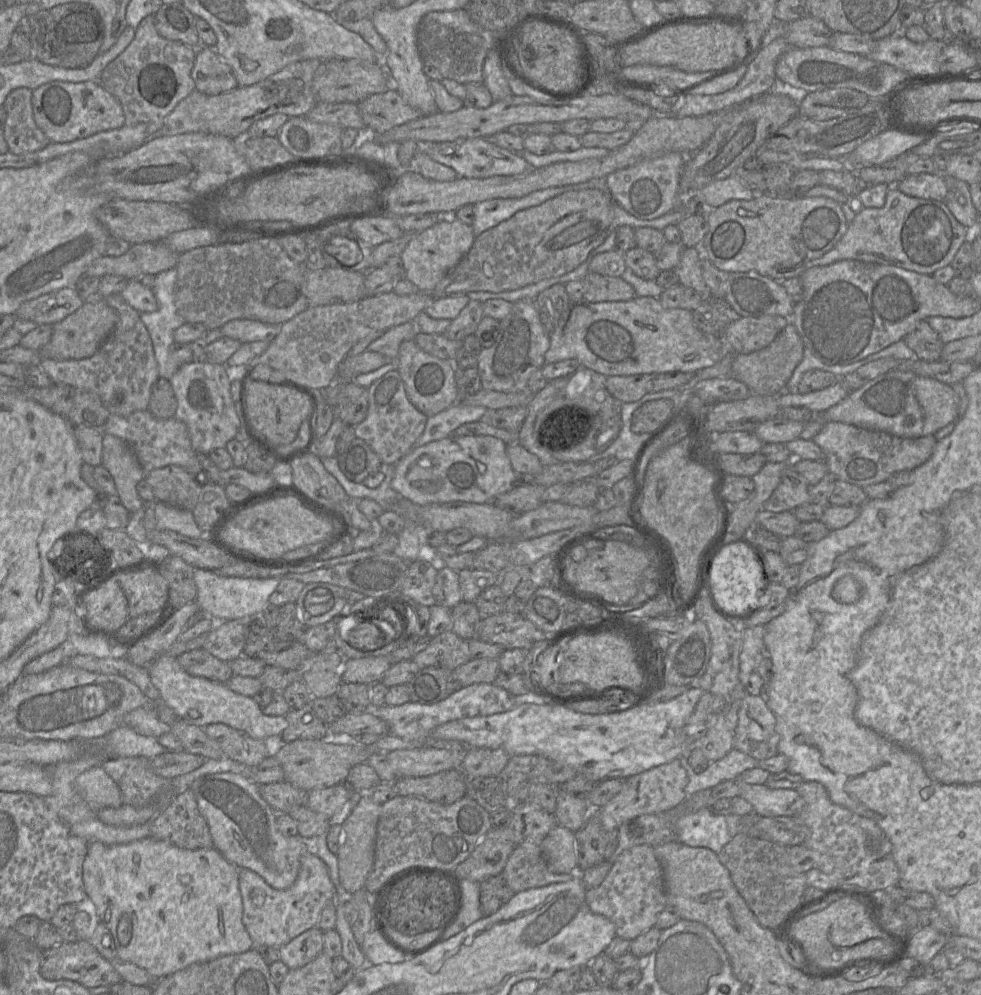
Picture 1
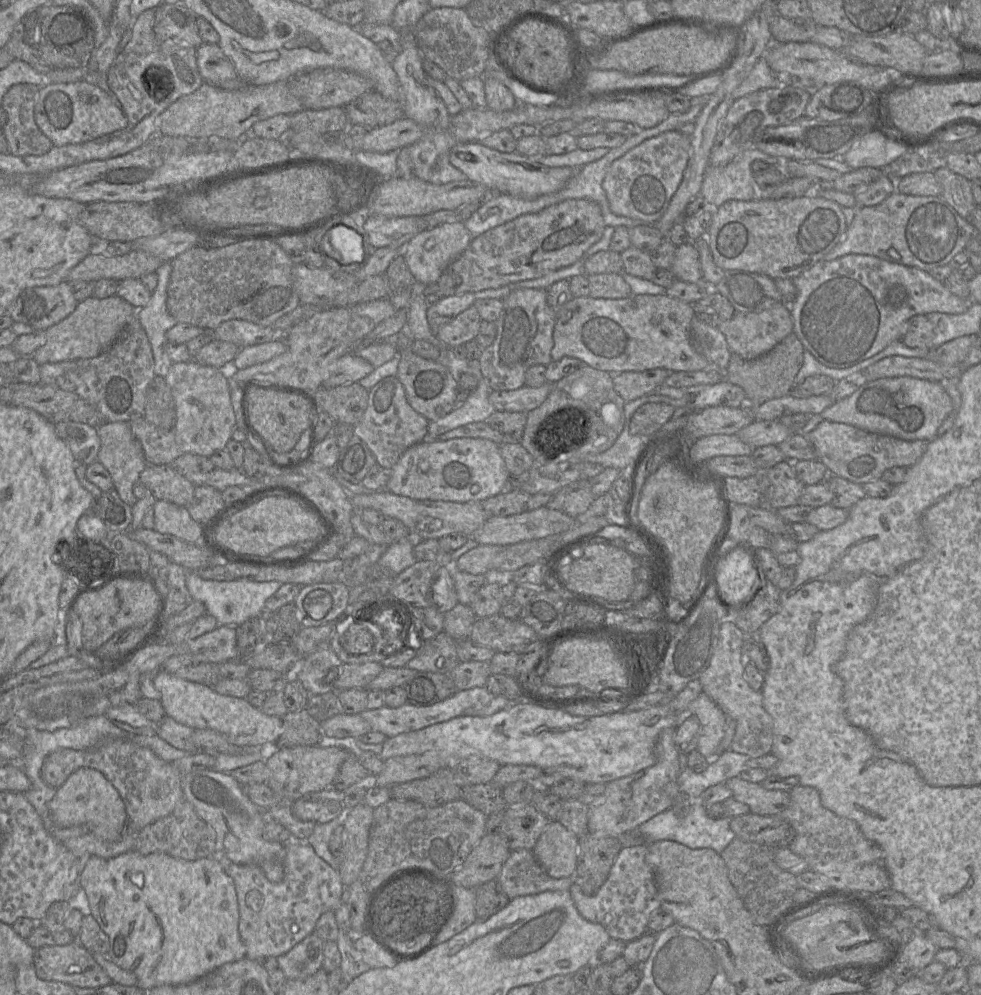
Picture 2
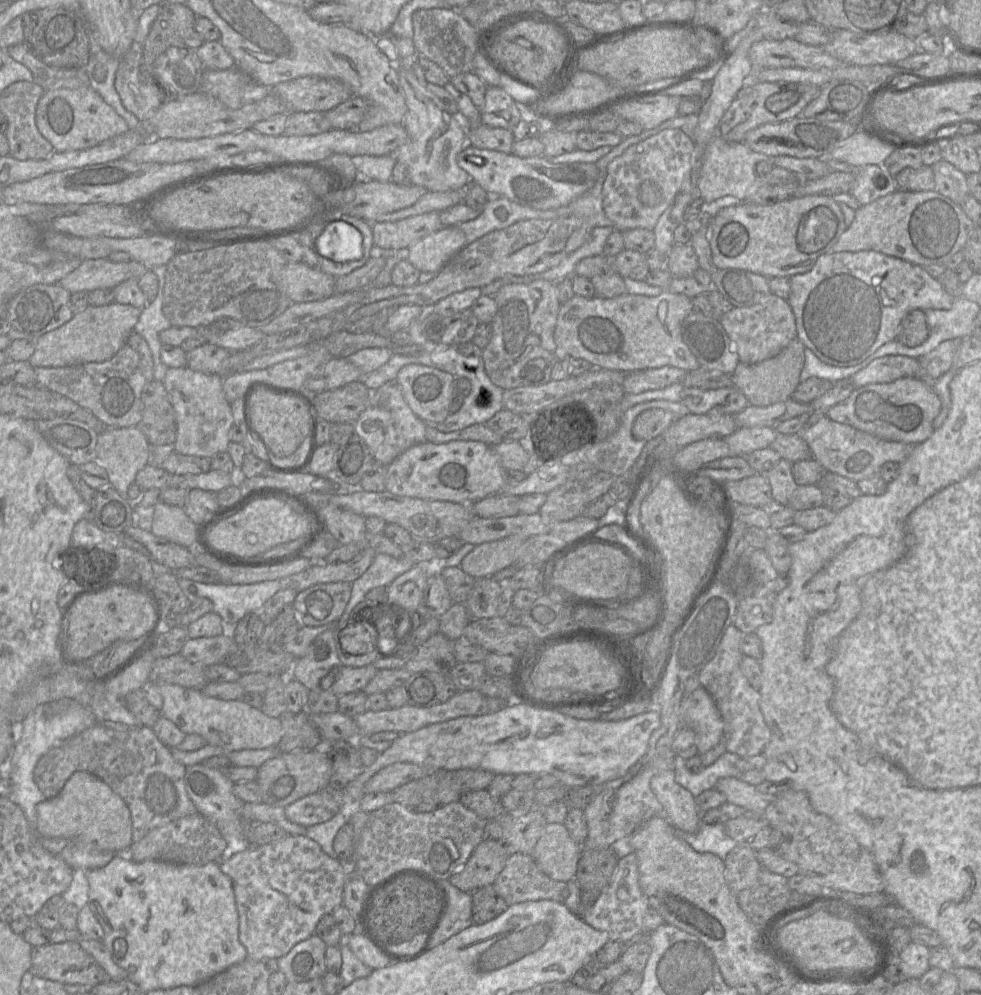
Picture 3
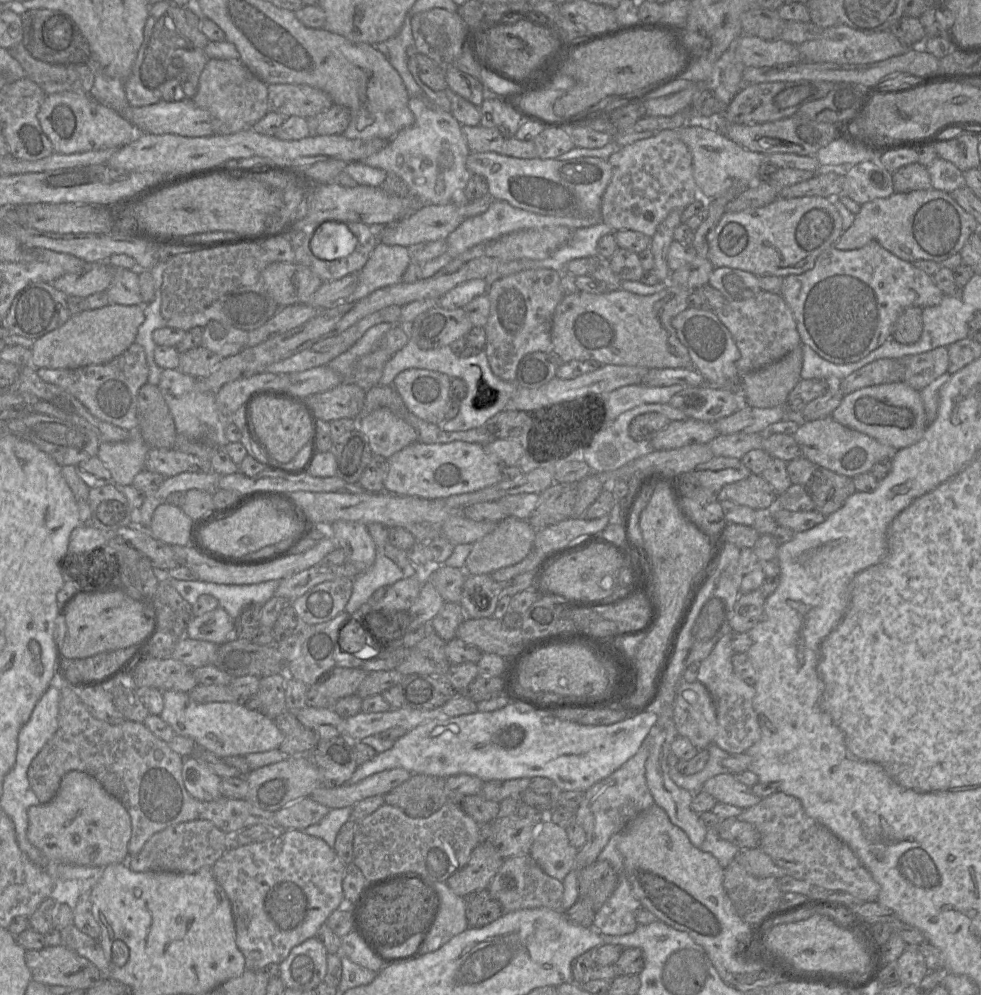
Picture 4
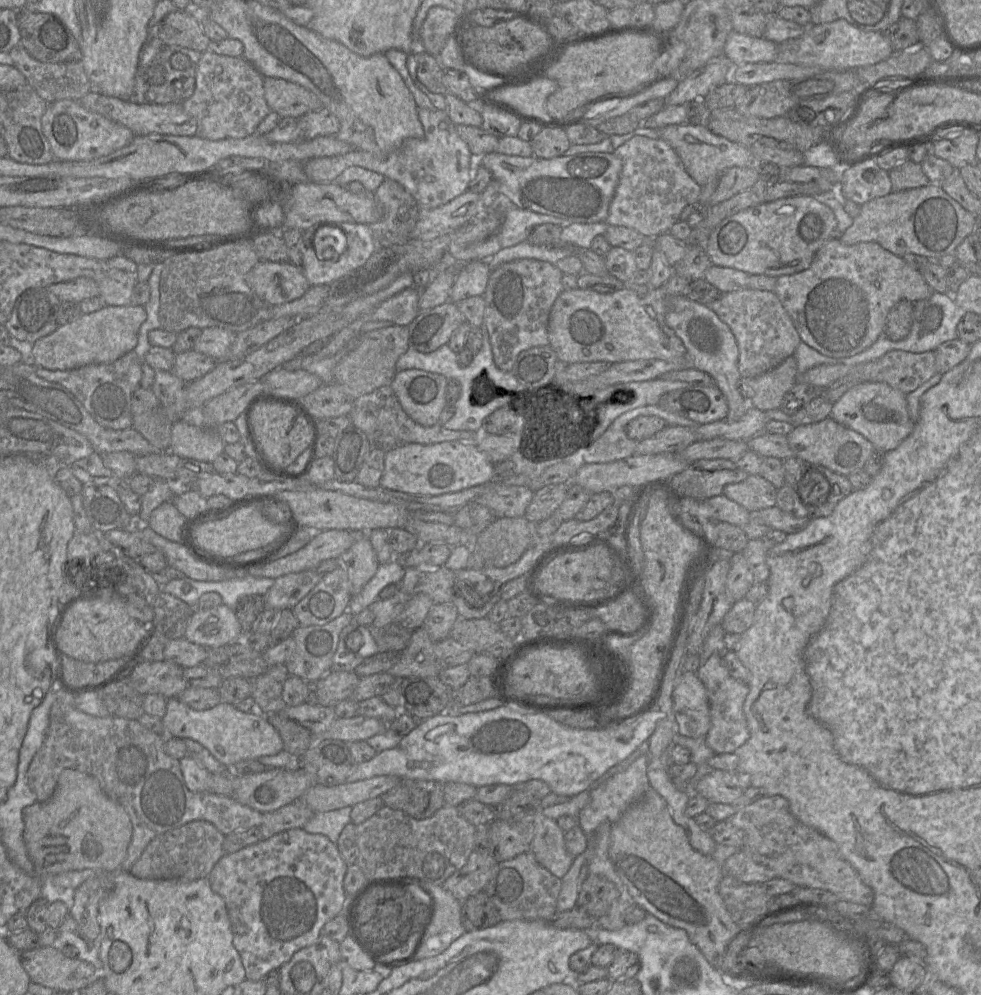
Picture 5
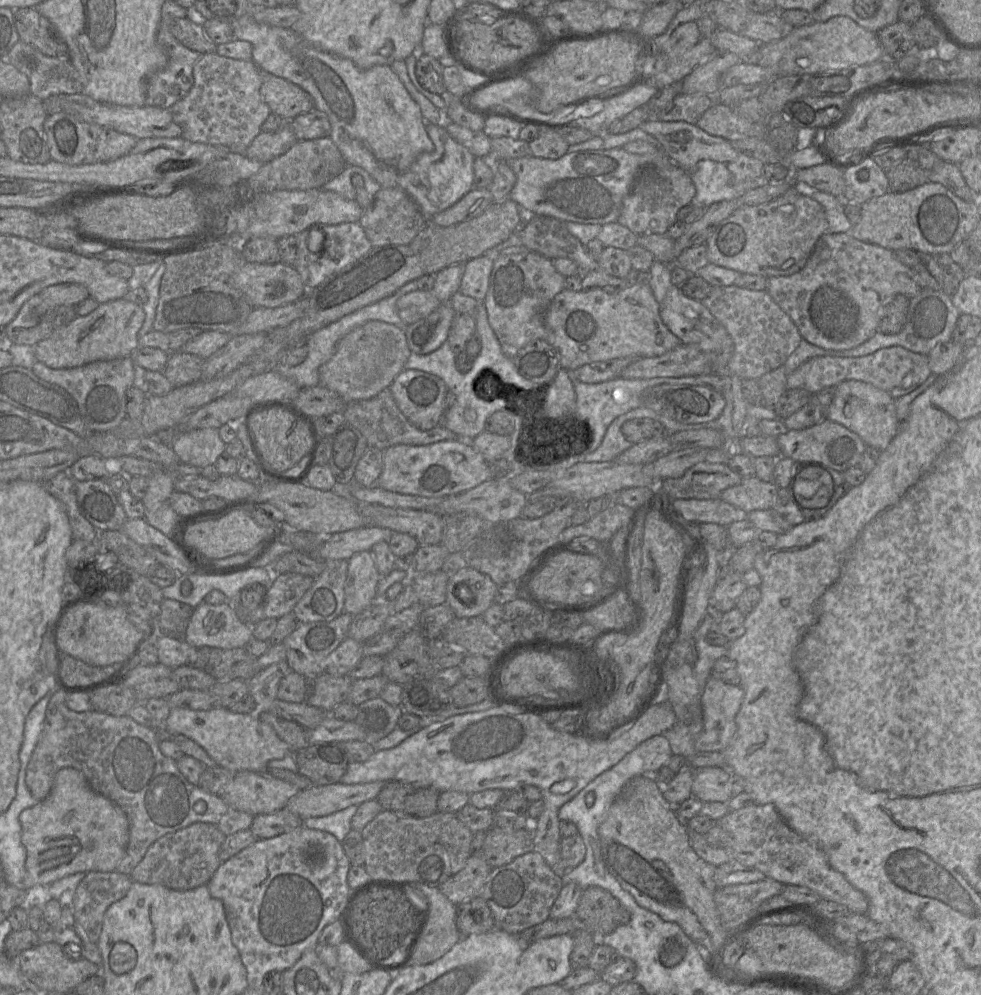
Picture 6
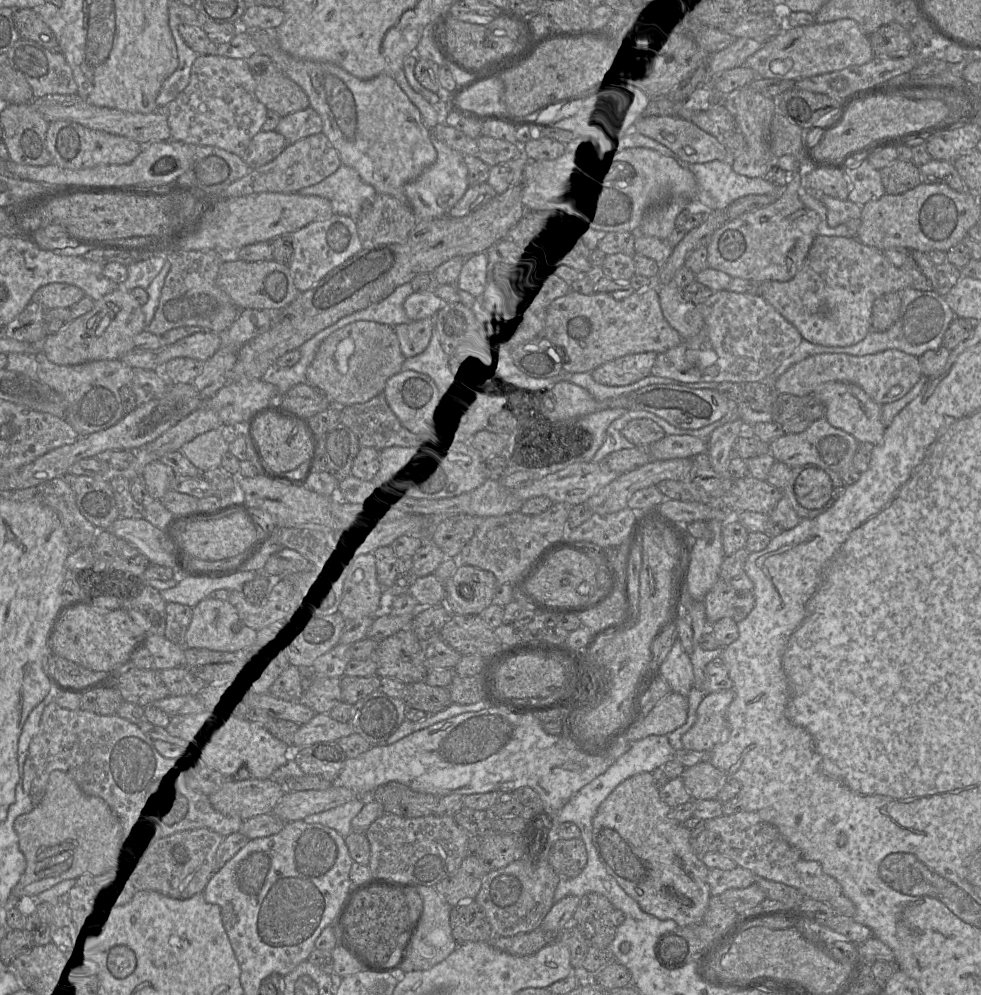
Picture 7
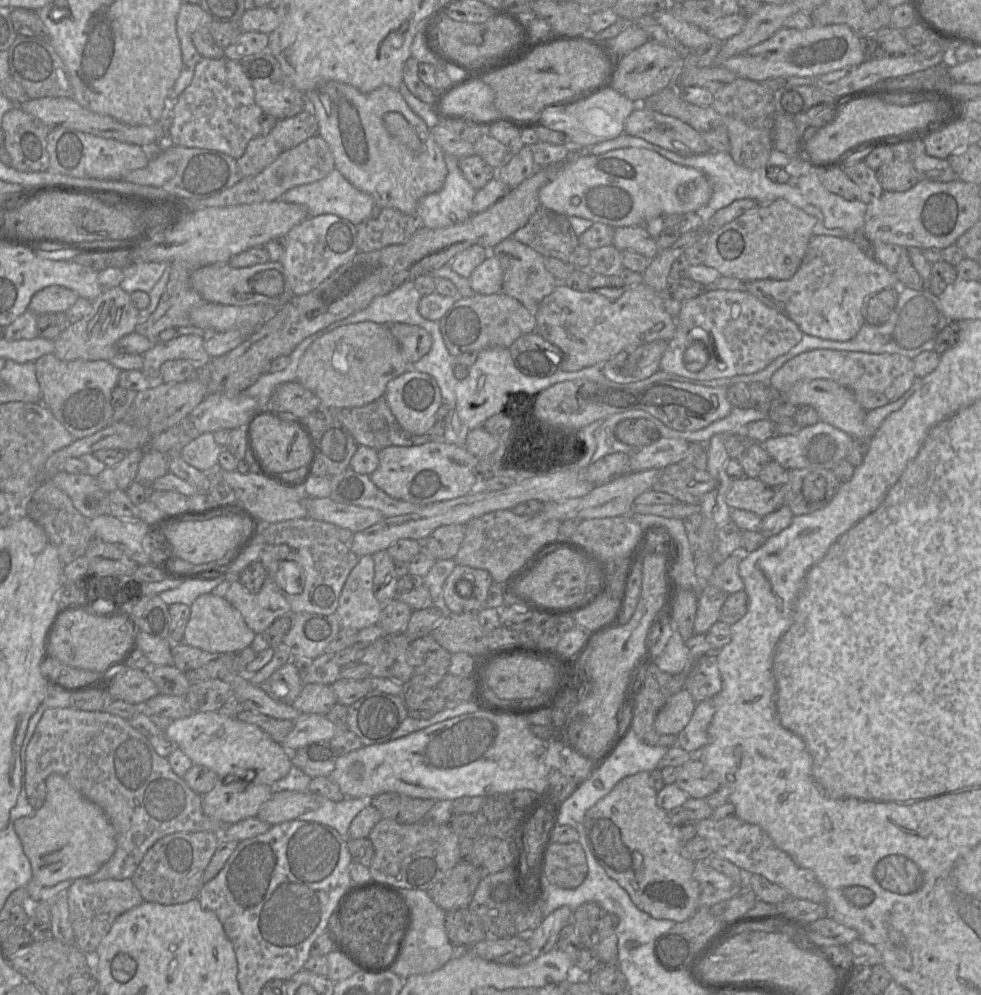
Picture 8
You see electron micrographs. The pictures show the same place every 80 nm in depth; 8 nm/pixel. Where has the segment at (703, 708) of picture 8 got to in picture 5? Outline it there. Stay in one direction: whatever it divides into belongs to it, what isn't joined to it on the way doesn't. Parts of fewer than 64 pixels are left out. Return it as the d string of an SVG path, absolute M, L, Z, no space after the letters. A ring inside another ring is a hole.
M713 653L703 665L700 665L697 676L706 687L710 707L711 727L705 735L705 742L716 754L733 753L750 737L743 710L749 686L729 674L724 665L723 653Z

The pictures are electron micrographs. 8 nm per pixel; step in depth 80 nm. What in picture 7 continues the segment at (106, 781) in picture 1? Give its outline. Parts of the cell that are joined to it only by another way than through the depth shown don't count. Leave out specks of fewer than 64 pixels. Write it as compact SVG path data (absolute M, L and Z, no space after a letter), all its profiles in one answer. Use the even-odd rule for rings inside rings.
M61 770L50 773L42 801L32 811L19 815L14 828L26 858L26 869L11 891L17 898L36 896L63 880L106 873L121 845L120 822L110 806L99 797L85 794Z

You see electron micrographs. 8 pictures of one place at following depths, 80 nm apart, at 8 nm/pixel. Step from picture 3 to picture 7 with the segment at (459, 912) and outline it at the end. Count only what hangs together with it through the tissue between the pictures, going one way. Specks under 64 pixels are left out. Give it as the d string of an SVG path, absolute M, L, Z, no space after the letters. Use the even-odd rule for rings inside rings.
M412 886L405 888L406 890L409 888L413 888L419 893L419 895L422 897L423 909L415 930L410 930L410 936L407 943L406 957L396 973L400 975L407 972L427 970L432 968L433 966L447 958L459 945L453 938L450 927L450 912L452 906L445 900L445 898L440 893L438 893L435 887Z

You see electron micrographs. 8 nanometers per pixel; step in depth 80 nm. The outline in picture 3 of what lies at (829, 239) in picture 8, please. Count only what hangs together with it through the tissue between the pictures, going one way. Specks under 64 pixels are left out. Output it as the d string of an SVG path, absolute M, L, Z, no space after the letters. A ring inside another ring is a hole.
M862 250L827 252L819 256L810 271L790 277L787 301L795 317L797 338L825 364L845 368L861 363L881 346L895 340L901 321L909 311L949 310L954 298L922 266L878 251Z

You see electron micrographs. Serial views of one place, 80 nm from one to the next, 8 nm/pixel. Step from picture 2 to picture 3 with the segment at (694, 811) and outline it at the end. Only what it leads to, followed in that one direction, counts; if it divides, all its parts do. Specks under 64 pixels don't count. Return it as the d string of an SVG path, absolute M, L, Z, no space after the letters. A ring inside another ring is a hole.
M702 822L696 833L675 829L675 834L686 841L695 851L713 853L723 861L727 854L738 844L725 833L723 823L706 824Z

